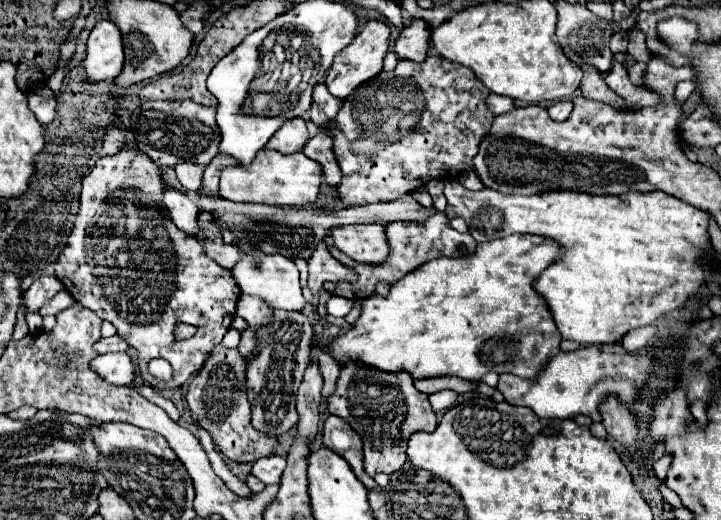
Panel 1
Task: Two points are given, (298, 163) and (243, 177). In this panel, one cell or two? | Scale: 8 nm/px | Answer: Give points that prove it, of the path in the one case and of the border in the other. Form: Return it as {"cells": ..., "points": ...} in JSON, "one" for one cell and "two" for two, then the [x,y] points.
{"cells":"one","points":[[270,175]]}

